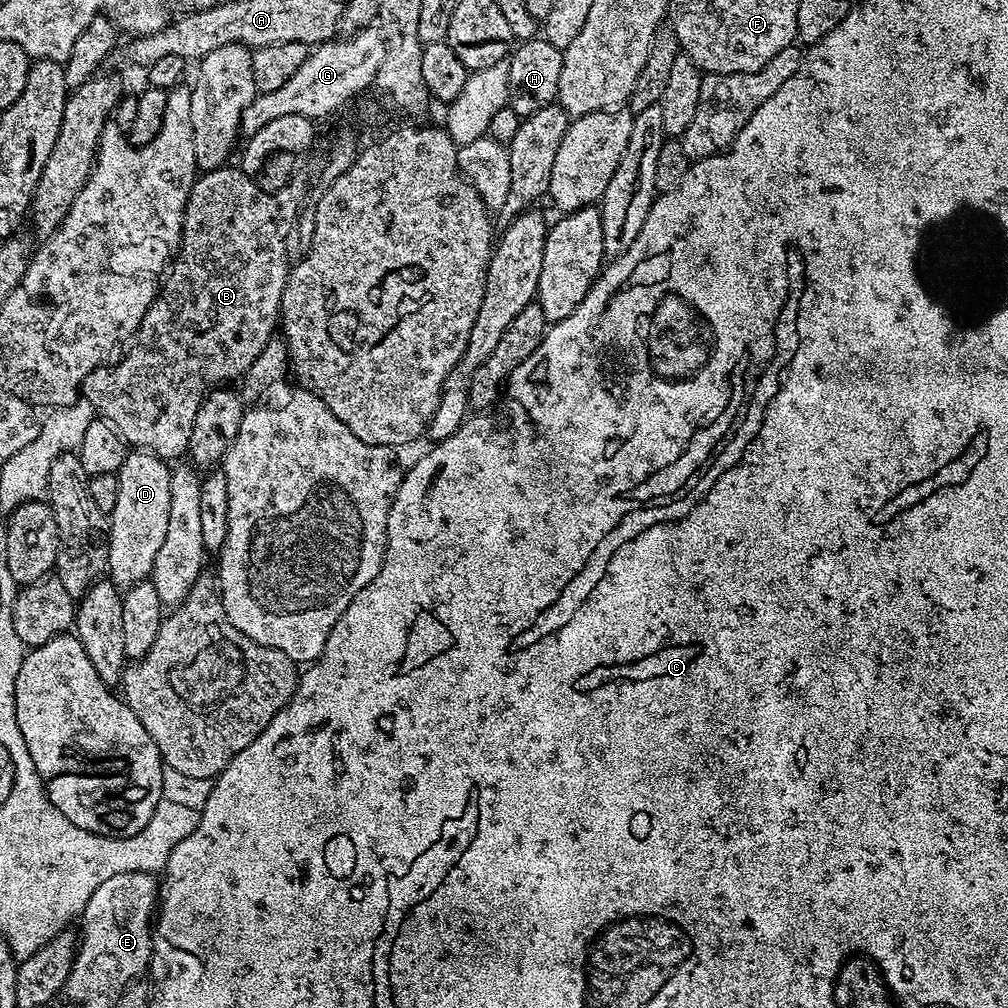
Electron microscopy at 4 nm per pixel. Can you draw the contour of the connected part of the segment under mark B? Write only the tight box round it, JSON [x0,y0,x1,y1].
[82,166,302,462]

